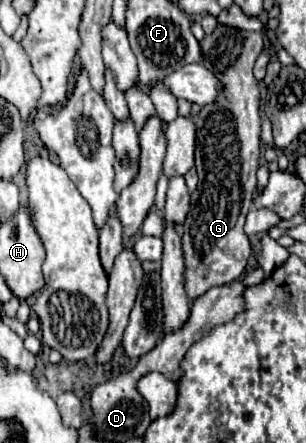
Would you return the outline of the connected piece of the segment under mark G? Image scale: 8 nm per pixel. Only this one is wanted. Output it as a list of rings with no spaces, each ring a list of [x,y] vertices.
[[[216,27],[212,35],[200,41],[202,47],[202,63],[208,67],[216,79],[220,81],[220,95],[212,103],[212,111],[216,113],[200,113],[196,121],[196,171],[198,171],[198,189],[192,193],[192,207],[188,213],[188,221],[184,223],[182,235],[182,251],[184,251],[184,289],[188,301],[192,303],[200,295],[204,295],[210,287],[230,283],[242,275],[250,259],[250,239],[244,233],[244,221],[254,201],[256,189],[256,171],[260,163],[260,91],[258,81],[252,75],[254,61],[264,47],[262,33],[250,33],[240,29],[220,29]]]

